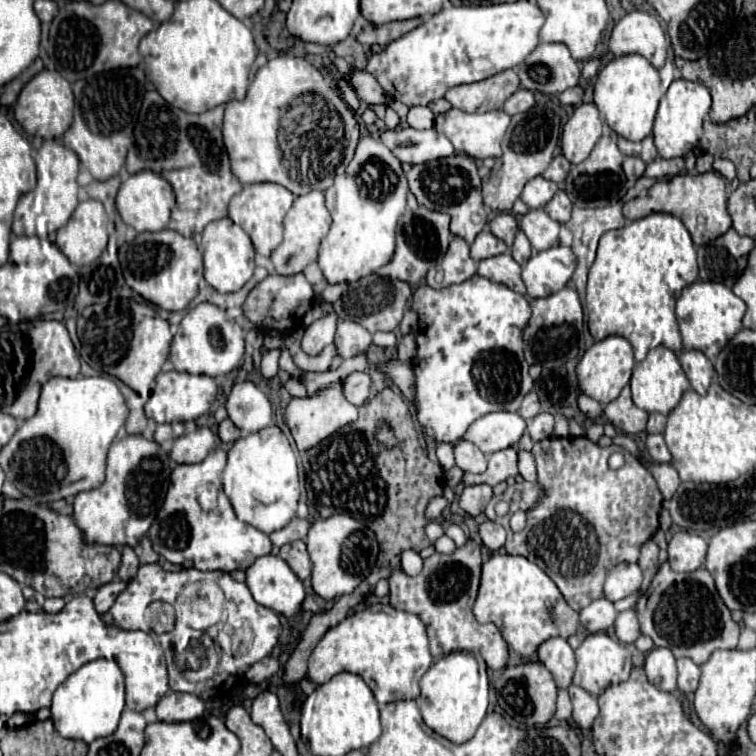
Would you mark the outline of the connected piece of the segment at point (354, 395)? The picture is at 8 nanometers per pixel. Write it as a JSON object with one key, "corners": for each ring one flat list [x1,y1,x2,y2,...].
{"corners":[[352,372,346,380,342,380,342,392,350,404,362,406,370,392,370,376,364,372]]}

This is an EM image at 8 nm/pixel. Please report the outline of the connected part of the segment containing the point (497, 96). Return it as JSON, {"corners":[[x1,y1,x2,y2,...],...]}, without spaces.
{"corners":[[504,70,482,82,454,86,444,98,462,112,490,112,502,108,518,88,518,74,514,70]]}

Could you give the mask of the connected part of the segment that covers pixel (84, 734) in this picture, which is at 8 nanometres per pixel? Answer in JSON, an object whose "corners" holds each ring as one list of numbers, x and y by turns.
{"corners":[[92,660,70,674,54,692,52,722,62,738,92,742,94,738,110,736,124,710,124,674,114,660]]}

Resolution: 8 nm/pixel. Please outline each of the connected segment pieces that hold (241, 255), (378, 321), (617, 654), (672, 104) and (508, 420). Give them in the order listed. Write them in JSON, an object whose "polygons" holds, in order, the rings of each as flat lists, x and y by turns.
{"polygons":[[[230,218,210,222,202,232,202,254,204,254,204,278,218,292,240,290,254,274,254,246,250,236,234,224]],[[370,274,354,284,348,284,346,292,342,294,340,300,336,300,332,304,336,316,340,320,352,320,362,324,366,330,370,332,392,332,398,328,402,314,408,306,408,298,410,298,412,290,406,282,402,280,392,280,392,278,382,278,378,274]],[[604,632,590,634,580,644,580,648,576,650,576,662,578,662,578,666,576,666,576,674,574,674,574,684,584,688,592,696,600,696,612,682,622,682,622,680,630,678,630,672,634,668,632,654,626,650,626,646,612,640]],[[674,80,666,92,666,96,660,100,656,120,654,120,654,144,662,158,676,158,684,152,698,146,702,138,702,120,710,110,710,92,704,84,688,82,688,80]],[[490,412,470,424,462,440,476,444,484,454,492,454,516,446,522,438,526,422,514,412]]]}

